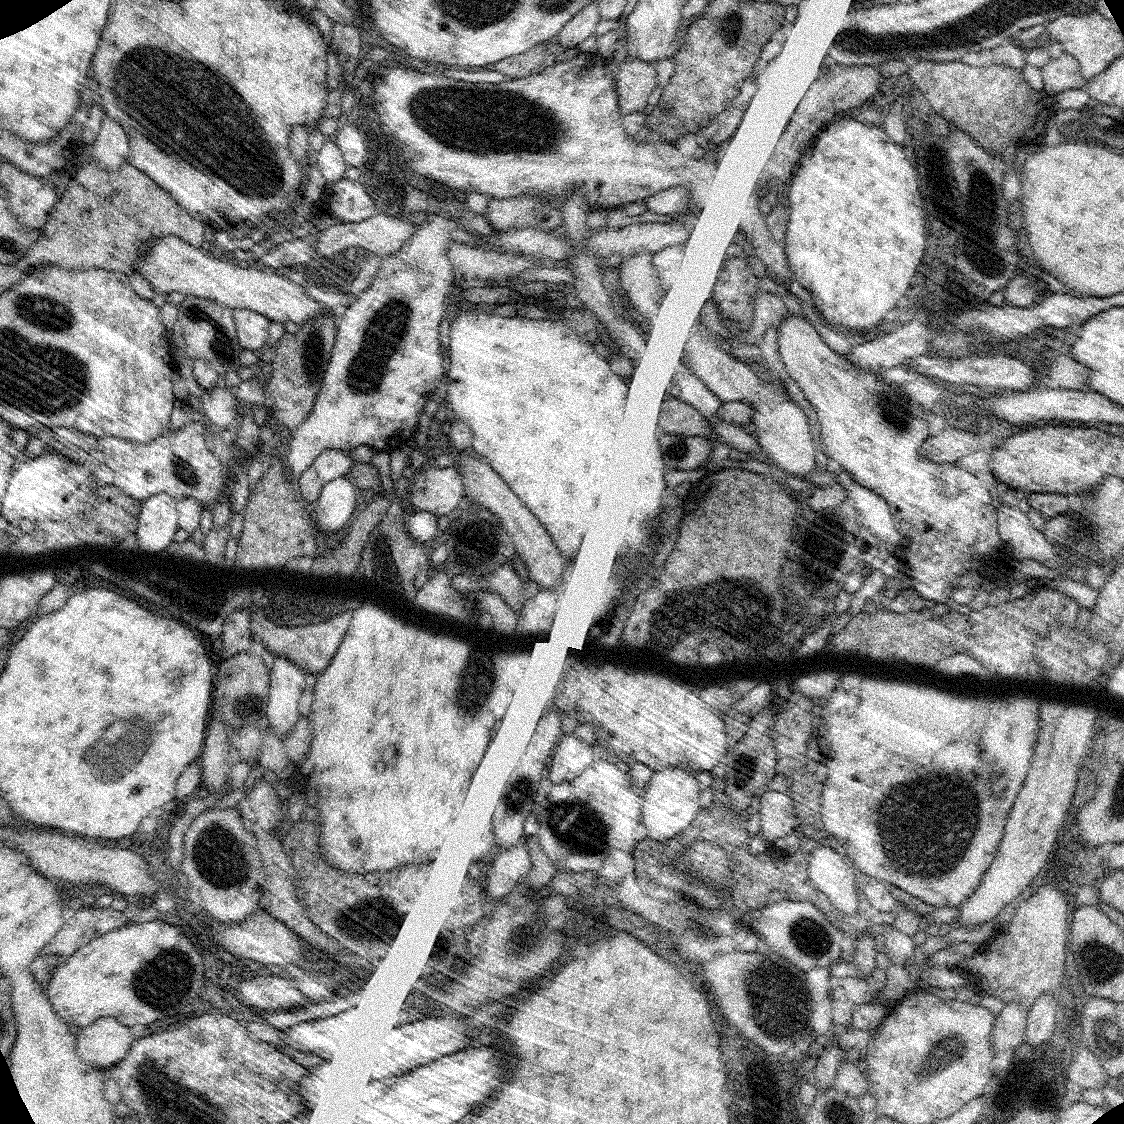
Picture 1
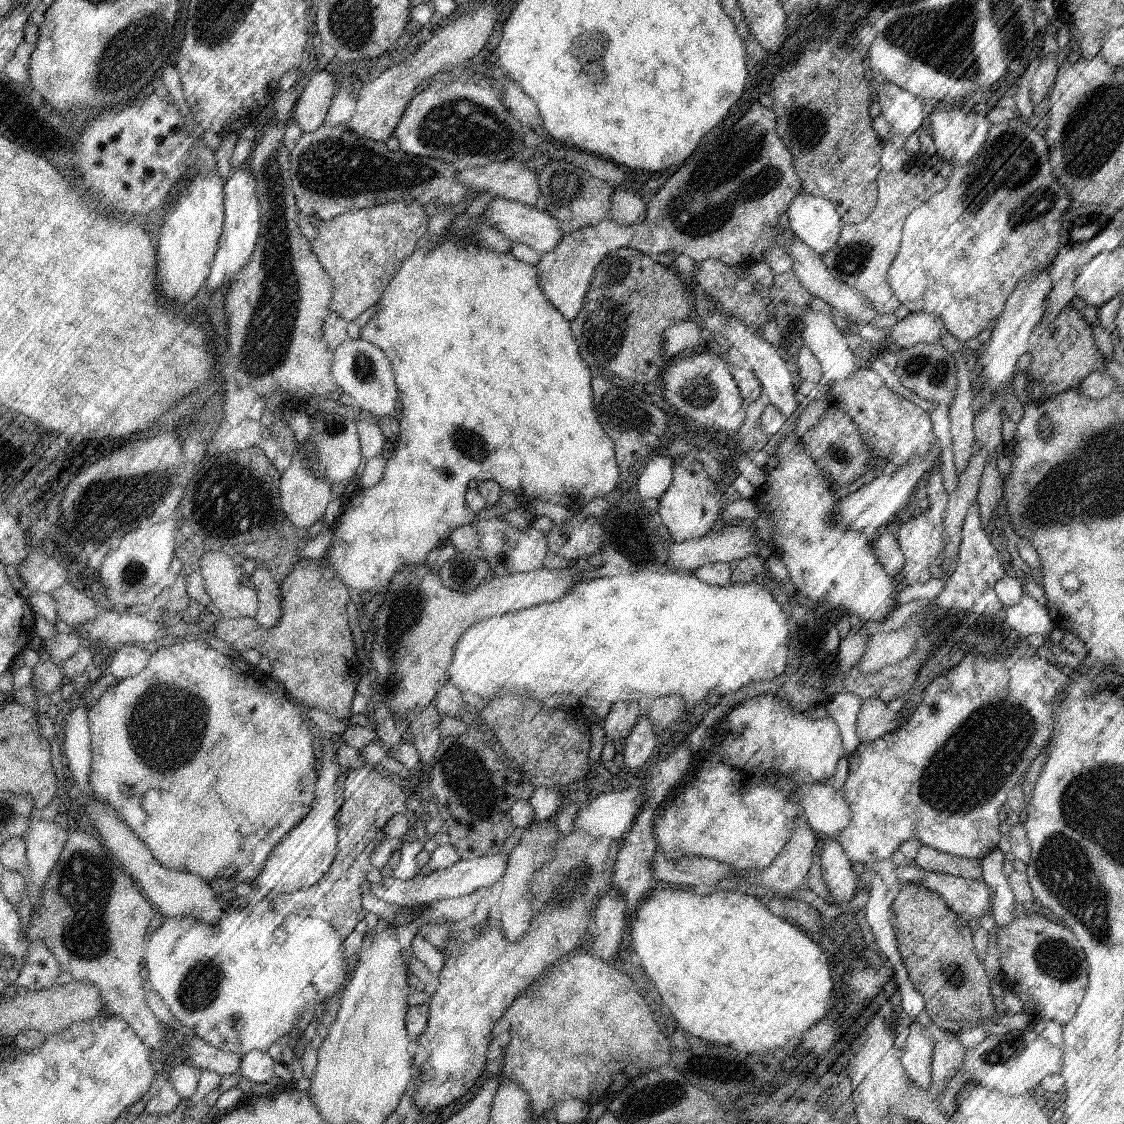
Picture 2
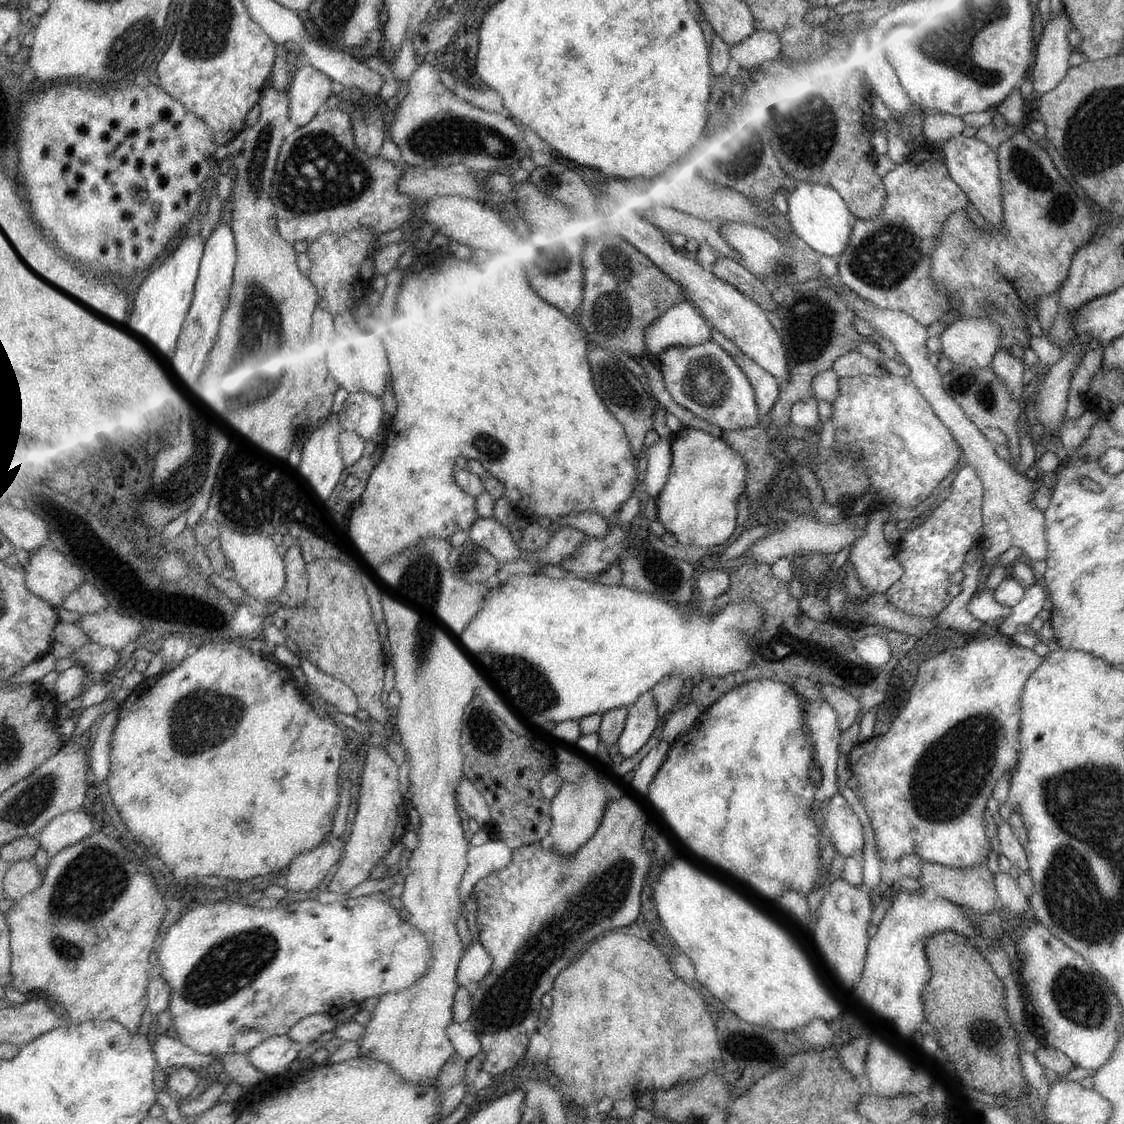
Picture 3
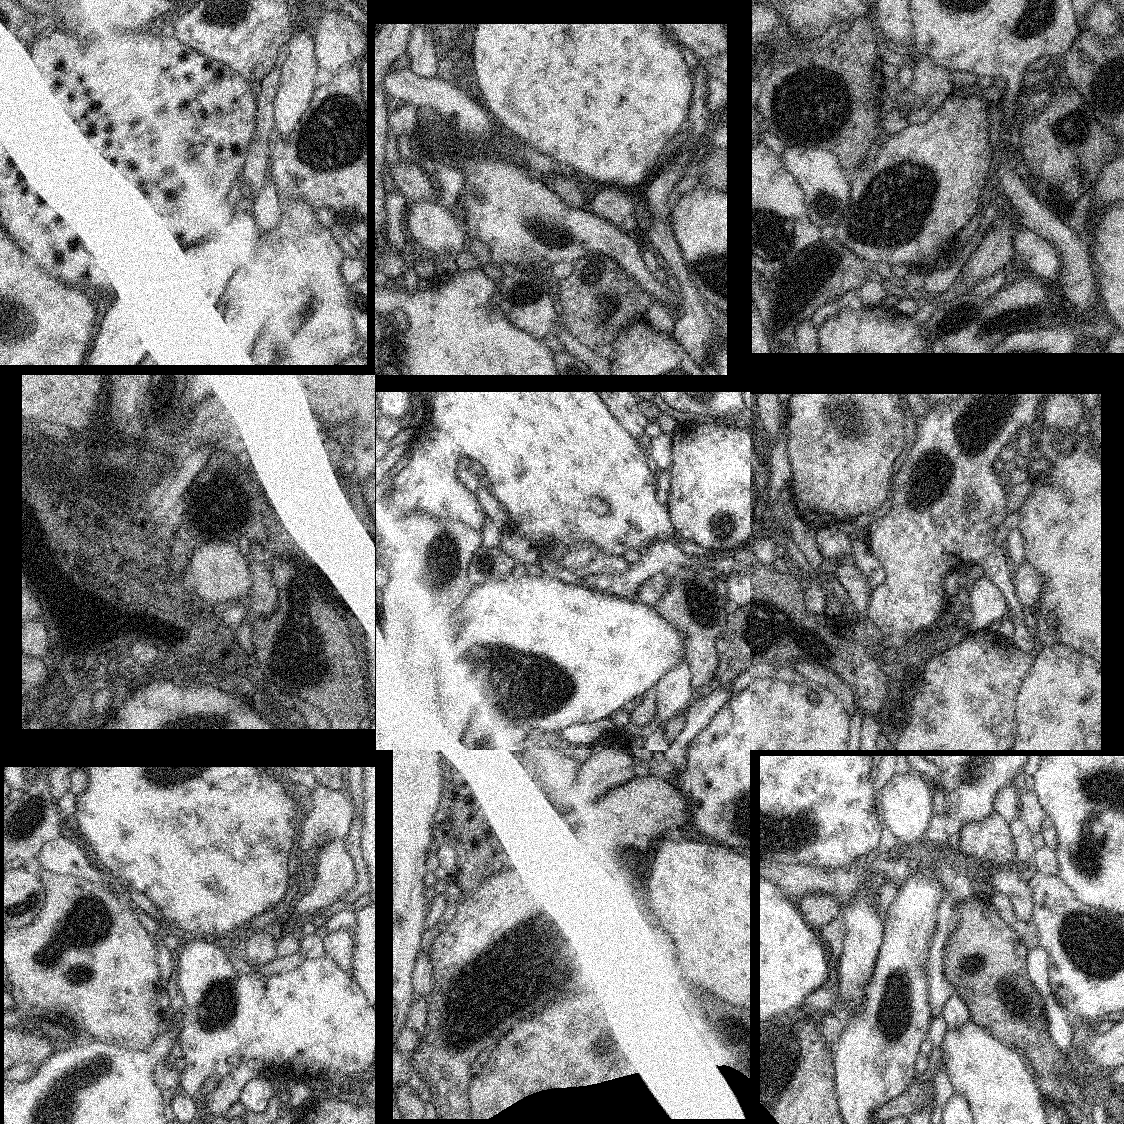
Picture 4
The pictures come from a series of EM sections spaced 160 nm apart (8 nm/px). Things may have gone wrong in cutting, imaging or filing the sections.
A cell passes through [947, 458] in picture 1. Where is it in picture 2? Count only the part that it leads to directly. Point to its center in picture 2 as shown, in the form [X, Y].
[534, 850]

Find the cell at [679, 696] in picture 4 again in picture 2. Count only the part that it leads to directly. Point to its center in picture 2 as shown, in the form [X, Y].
[637, 748]

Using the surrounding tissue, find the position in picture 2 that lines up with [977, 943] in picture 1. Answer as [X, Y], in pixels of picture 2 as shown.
[44, 722]

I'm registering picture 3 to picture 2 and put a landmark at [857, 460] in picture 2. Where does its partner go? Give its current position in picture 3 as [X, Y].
[881, 471]

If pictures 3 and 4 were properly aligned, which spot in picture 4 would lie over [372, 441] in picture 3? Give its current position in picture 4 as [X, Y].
[393, 440]

